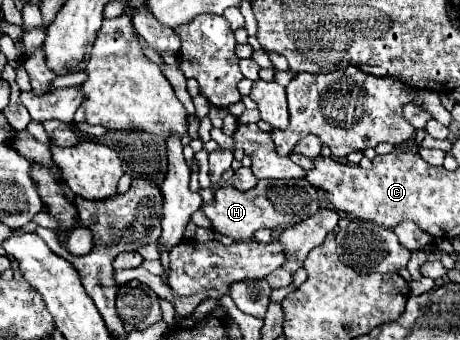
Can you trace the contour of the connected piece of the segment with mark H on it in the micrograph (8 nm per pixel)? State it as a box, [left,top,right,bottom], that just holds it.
[203,178,321,240]

